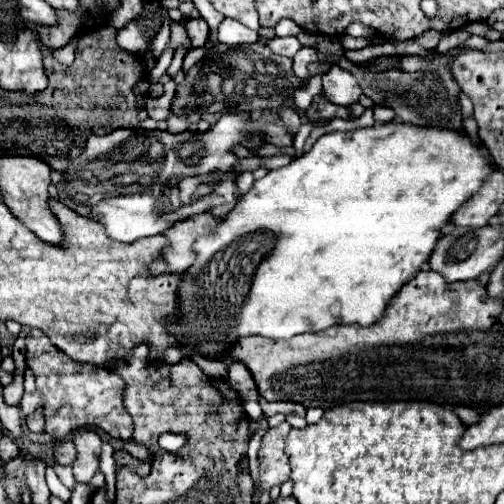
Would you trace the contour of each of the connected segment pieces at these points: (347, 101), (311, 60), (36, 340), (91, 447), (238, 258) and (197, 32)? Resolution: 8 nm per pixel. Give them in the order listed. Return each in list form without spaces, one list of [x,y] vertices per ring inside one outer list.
[[[336,64],[322,76],[322,84],[324,84],[324,96],[332,104],[350,106],[350,104],[356,104],[358,98],[362,96],[362,88],[358,86],[358,80],[354,78],[354,74],[348,70],[342,70]]]
[[[302,48],[294,58],[294,74],[298,78],[308,78],[310,76],[310,66],[318,62],[318,56],[316,56],[316,50],[314,48]]]
[[[30,330],[26,338],[26,364],[36,376],[36,390],[44,396],[46,432],[54,440],[62,442],[72,432],[88,426],[96,426],[112,438],[132,438],[132,416],[124,410],[122,404],[126,384],[116,372],[70,360],[68,356],[64,356],[64,352],[54,348],[50,338],[40,330]]]
[[[80,430],[74,434],[74,444],[78,450],[78,458],[74,464],[74,478],[76,482],[88,484],[100,464],[100,452],[102,452],[102,440],[94,430]]]
[[[384,122],[376,124],[372,128],[360,128],[348,134],[342,132],[330,132],[316,140],[310,152],[294,158],[288,166],[282,166],[278,170],[270,170],[264,178],[256,180],[248,194],[244,194],[234,210],[220,222],[220,228],[212,236],[204,236],[196,242],[196,264],[186,270],[186,278],[178,290],[180,296],[180,308],[178,308],[178,324],[168,324],[168,332],[176,334],[178,340],[186,342],[186,352],[198,352],[202,356],[214,356],[222,352],[226,346],[234,344],[240,336],[280,336],[292,338],[296,334],[304,332],[318,332],[326,330],[336,324],[360,324],[360,326],[372,326],[376,324],[390,300],[398,294],[398,290],[412,280],[422,266],[430,260],[438,240],[442,238],[444,228],[450,224],[454,212],[472,198],[484,184],[484,180],[494,172],[494,162],[490,160],[490,152],[482,142],[474,142],[462,128],[450,130],[440,126],[416,126],[406,122]]]
[[[192,18],[192,20],[188,20],[186,32],[188,32],[188,38],[190,38],[190,42],[192,42],[190,48],[200,48],[200,46],[204,46],[206,40],[208,40],[208,26],[206,26],[206,22],[204,22],[202,18]]]

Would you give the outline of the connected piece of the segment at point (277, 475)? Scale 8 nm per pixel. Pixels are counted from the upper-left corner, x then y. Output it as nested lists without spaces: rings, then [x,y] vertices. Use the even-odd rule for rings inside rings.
[[[282,422],[276,428],[268,428],[262,436],[258,452],[260,460],[260,488],[270,490],[274,484],[282,484],[290,476],[288,456],[284,454],[284,442],[290,432],[290,424]]]

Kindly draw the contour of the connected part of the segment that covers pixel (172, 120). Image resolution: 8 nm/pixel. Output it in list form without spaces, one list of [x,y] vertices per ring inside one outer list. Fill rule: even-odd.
[[[170,115],[167,119],[167,131],[172,134],[179,134],[187,130],[187,115]]]

